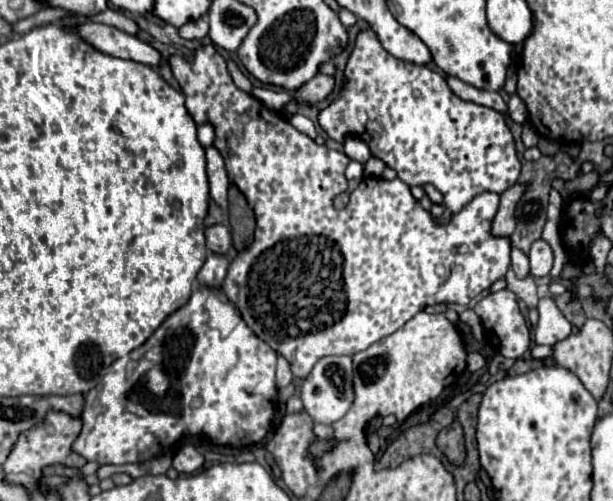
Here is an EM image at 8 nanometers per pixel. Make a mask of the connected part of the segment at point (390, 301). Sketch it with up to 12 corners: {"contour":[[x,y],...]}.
{"contour":[[171,56],[257,218],[223,292],[305,378],[511,266],[499,194],[401,178]]}

